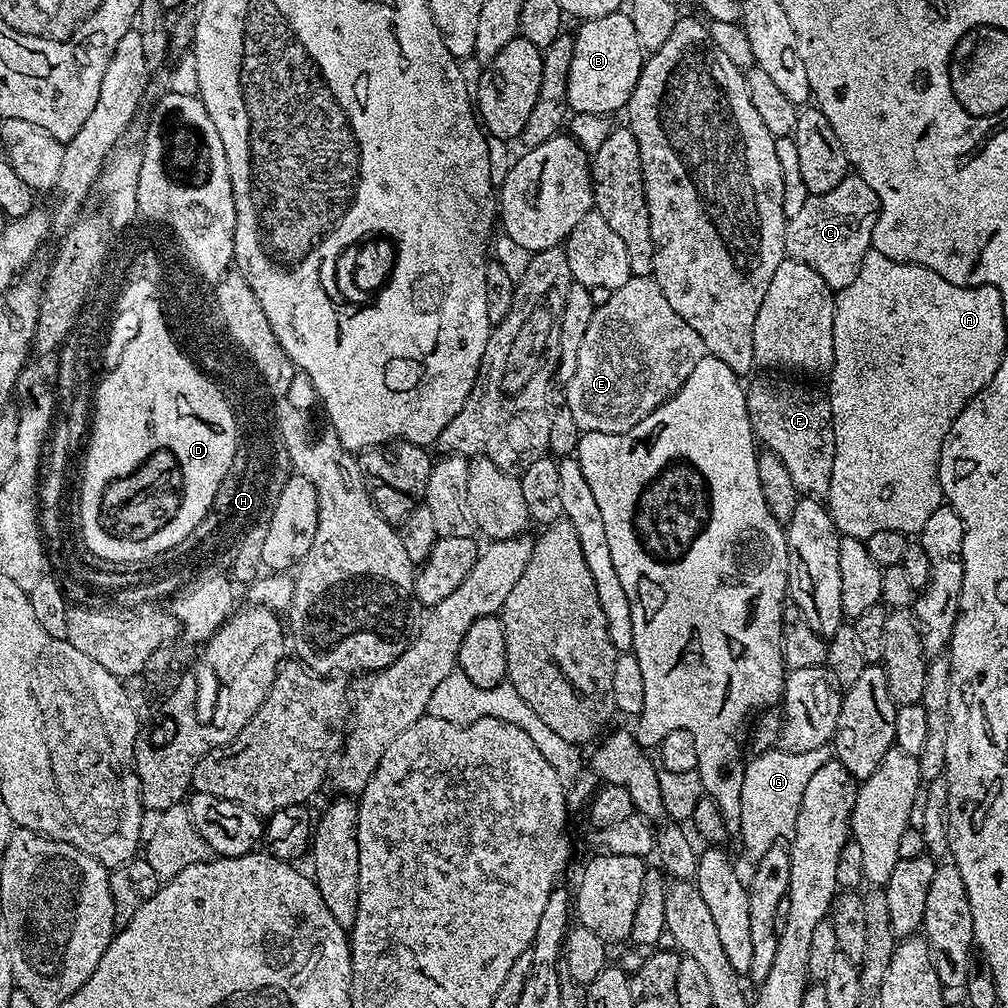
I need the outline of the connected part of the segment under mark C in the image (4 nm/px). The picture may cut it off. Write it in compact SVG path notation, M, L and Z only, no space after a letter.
M849 174L834 190L826 194L809 195L806 206L793 220L787 221L785 253L791 259L810 266L826 282L826 286L839 290L850 286L862 270L862 258L872 248L872 231L876 225L876 214L880 211L878 194L866 186L861 176Z

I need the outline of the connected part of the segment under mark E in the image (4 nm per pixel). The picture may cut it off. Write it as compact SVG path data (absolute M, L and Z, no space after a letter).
M633 276L631 280L626 282L626 286L618 286L612 289L610 298L602 306L596 307L590 318L590 326L586 326L586 335L582 337L582 346L578 346L576 365L570 369L569 376L572 377L569 378L568 389L564 392L565 398L568 399L568 412L572 415L573 422L580 427L581 433L618 434L630 430L634 426L638 426L638 422L642 422L642 418L650 415L656 407L676 395L676 392L686 382L686 378L690 378L690 374L694 374L694 366L698 366L698 362L702 362L705 354L702 338L698 338L696 331L686 322L686 318L682 318L682 314L678 314L678 310L674 310L674 306L670 306L670 302L666 302L666 294L662 294L662 290L656 285L655 279L647 276Z

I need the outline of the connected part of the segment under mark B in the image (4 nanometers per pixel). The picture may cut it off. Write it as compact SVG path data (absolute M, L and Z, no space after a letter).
M621 10L611 12L605 16L595 16L592 20L585 20L579 25L580 29L572 36L573 50L570 58L570 72L568 74L568 106L573 113L585 112L586 114L613 114L619 110L627 109L628 99L632 97L634 86L644 68L646 52L641 48L638 33L634 30L634 22L629 13Z

